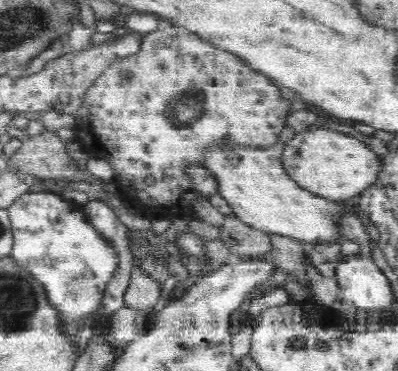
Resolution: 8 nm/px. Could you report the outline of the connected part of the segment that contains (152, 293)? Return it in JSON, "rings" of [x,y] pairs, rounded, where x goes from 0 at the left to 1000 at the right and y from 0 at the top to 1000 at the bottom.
{"rings":[[[337,701],[324,768],[314,787],[314,817],[327,827],[377,827],[389,822],[407,790],[407,763],[374,741],[347,706]]]}

